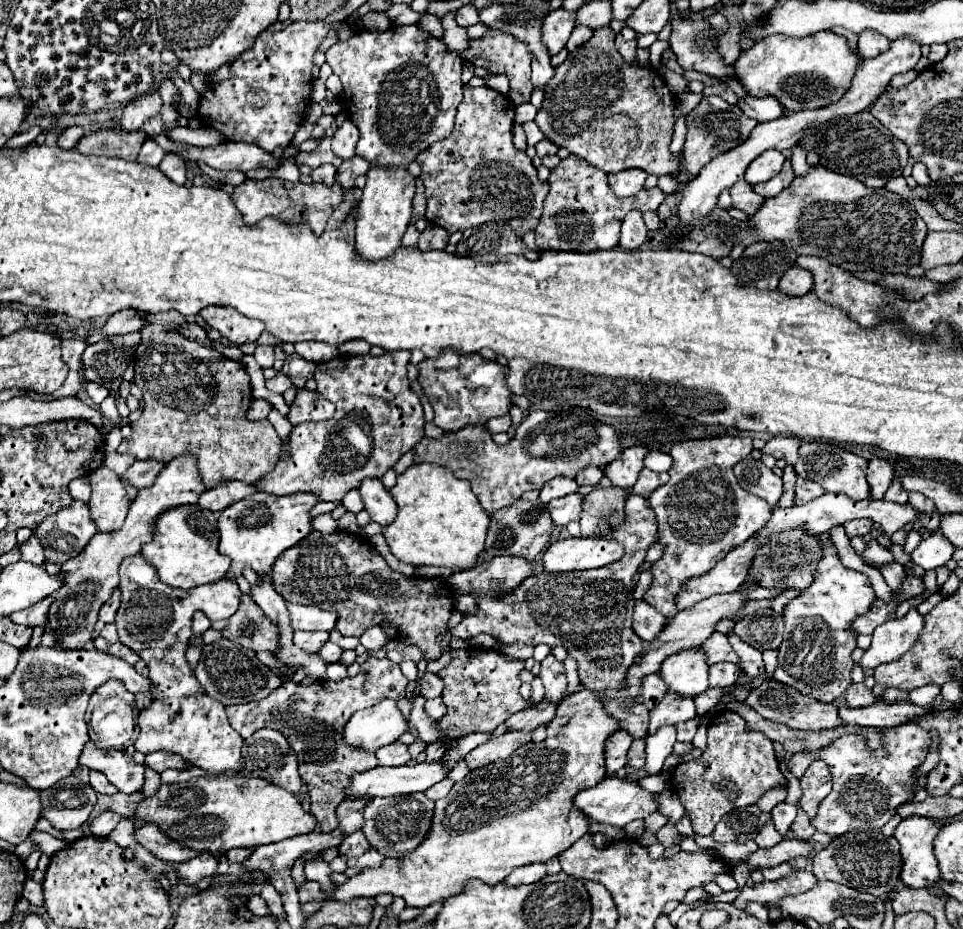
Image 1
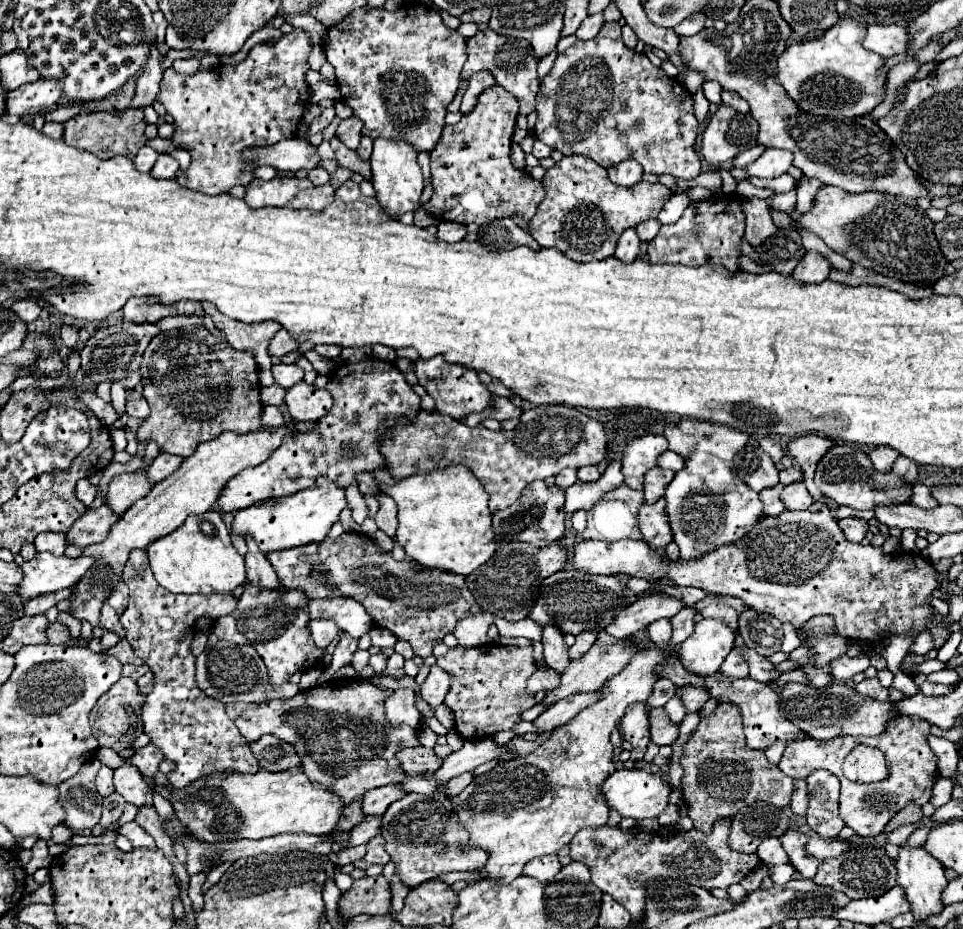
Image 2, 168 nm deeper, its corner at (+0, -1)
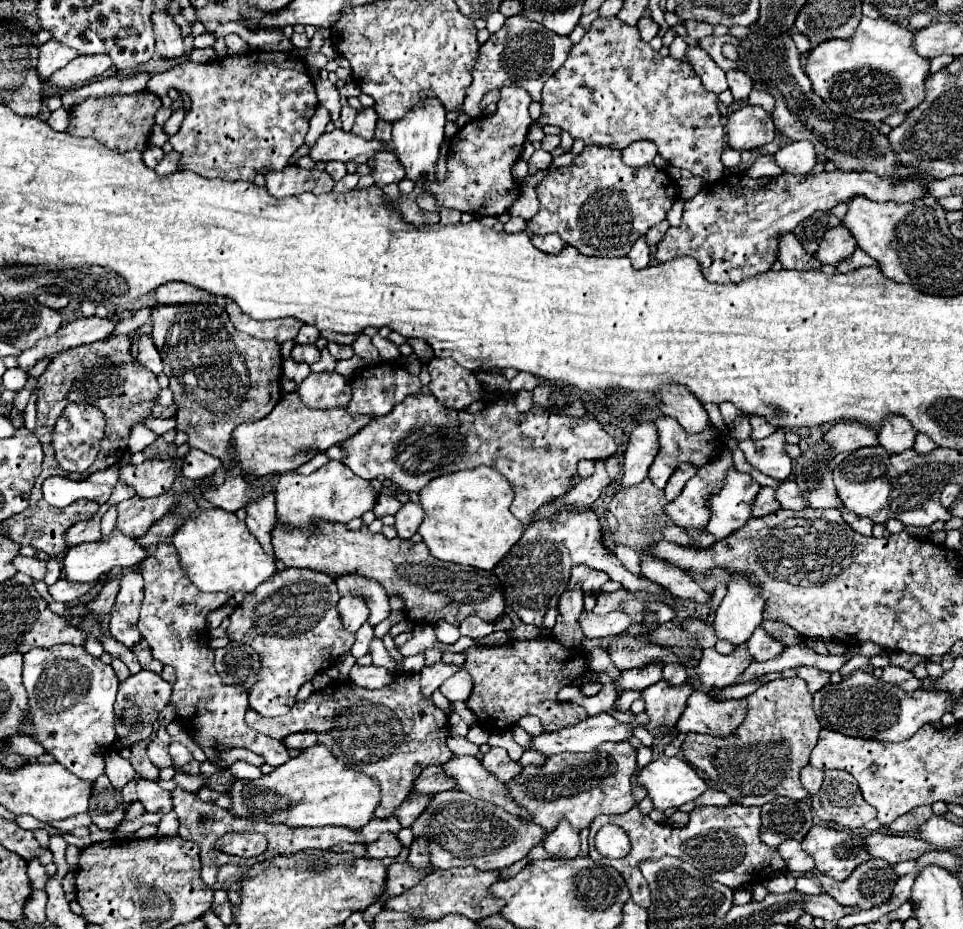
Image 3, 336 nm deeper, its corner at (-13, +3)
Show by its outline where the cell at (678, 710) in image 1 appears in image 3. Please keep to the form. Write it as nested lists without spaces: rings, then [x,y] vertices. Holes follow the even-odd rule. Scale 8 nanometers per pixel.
[[[746,644],[736,646],[732,654],[720,654],[714,648],[708,648],[702,652],[702,660],[698,664],[698,678],[702,686],[714,688],[714,686],[730,686],[742,670],[752,662],[752,656],[746,652]]]

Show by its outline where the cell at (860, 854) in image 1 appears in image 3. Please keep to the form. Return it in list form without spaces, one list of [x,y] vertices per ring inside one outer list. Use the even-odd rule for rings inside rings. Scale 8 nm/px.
[[[878,858],[870,860],[870,864],[860,864],[844,882],[830,880],[818,874],[816,868],[812,870],[812,874],[814,880],[822,882],[824,892],[838,900],[838,904],[856,906],[862,910],[870,910],[878,904],[884,904],[890,898],[892,888],[898,880],[894,874],[894,866]]]

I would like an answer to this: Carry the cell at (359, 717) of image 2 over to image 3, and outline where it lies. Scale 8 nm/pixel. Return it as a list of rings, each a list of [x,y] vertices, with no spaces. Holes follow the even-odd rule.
[[[404,674],[404,678],[394,680],[382,690],[366,690],[350,682],[336,682],[322,692],[314,692],[304,702],[296,702],[294,708],[286,716],[278,718],[264,718],[258,716],[258,712],[248,710],[246,712],[246,724],[262,732],[274,740],[282,740],[282,736],[300,732],[300,730],[314,730],[318,734],[318,742],[324,744],[338,756],[340,760],[346,760],[352,768],[360,768],[360,772],[366,772],[366,776],[374,776],[374,780],[382,786],[382,802],[378,806],[376,816],[392,816],[394,810],[408,800],[408,796],[414,790],[414,782],[420,776],[420,772],[430,764],[446,764],[454,754],[446,746],[448,738],[448,716],[434,706],[432,698],[426,698],[420,694],[420,680],[416,674]]]

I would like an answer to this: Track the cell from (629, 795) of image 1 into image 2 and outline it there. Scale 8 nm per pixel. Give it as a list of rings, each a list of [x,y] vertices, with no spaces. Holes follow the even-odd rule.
[[[633,768],[633,770],[615,770],[599,786],[599,794],[605,798],[611,810],[617,810],[621,814],[621,818],[645,820],[645,818],[657,818],[665,810],[665,806],[669,804],[667,798],[671,794],[671,788],[661,776]]]

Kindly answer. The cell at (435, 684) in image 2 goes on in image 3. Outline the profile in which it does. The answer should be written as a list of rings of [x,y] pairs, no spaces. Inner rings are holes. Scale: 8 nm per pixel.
[[[462,668],[462,672],[456,672],[454,676],[450,676],[450,680],[446,680],[446,684],[442,684],[440,690],[450,702],[456,702],[456,700],[466,702],[472,694],[472,686],[474,686],[472,676]]]

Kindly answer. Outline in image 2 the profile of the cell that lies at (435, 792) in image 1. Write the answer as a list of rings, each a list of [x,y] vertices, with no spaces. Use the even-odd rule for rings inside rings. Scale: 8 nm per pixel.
[[[471,772],[461,774],[461,776],[457,776],[457,778],[453,778],[453,780],[449,780],[449,782],[445,784],[443,794],[445,794],[447,798],[453,798],[453,796],[457,796],[457,794],[459,794],[471,780],[473,780],[473,774],[471,774]]]

